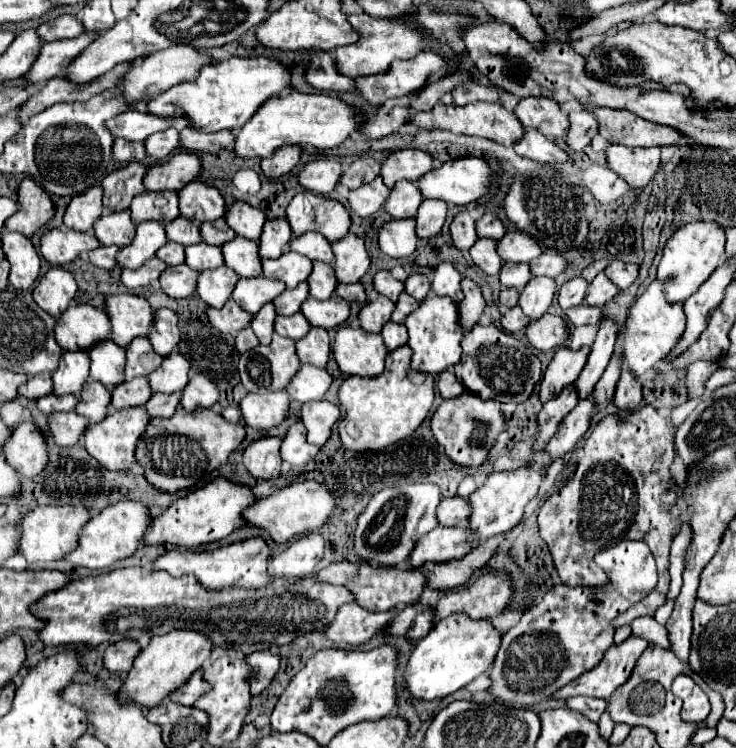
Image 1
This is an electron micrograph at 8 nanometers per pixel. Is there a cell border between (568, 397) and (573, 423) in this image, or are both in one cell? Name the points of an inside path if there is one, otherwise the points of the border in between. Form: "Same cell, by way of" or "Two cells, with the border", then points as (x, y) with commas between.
Two cells, with the border (544, 449), (546, 448), (547, 443), (549, 443), (549, 441), (553, 438), (553, 435), (555, 435), (559, 423), (575, 407), (577, 407), (580, 399)

